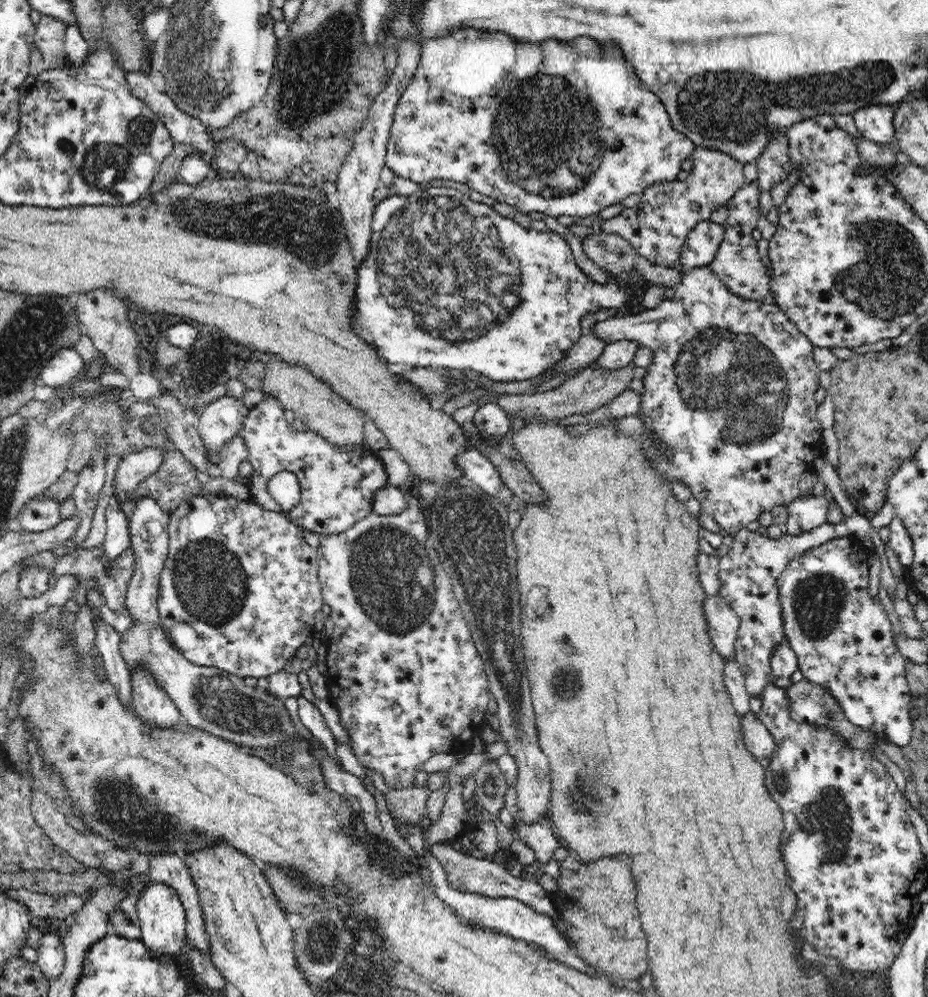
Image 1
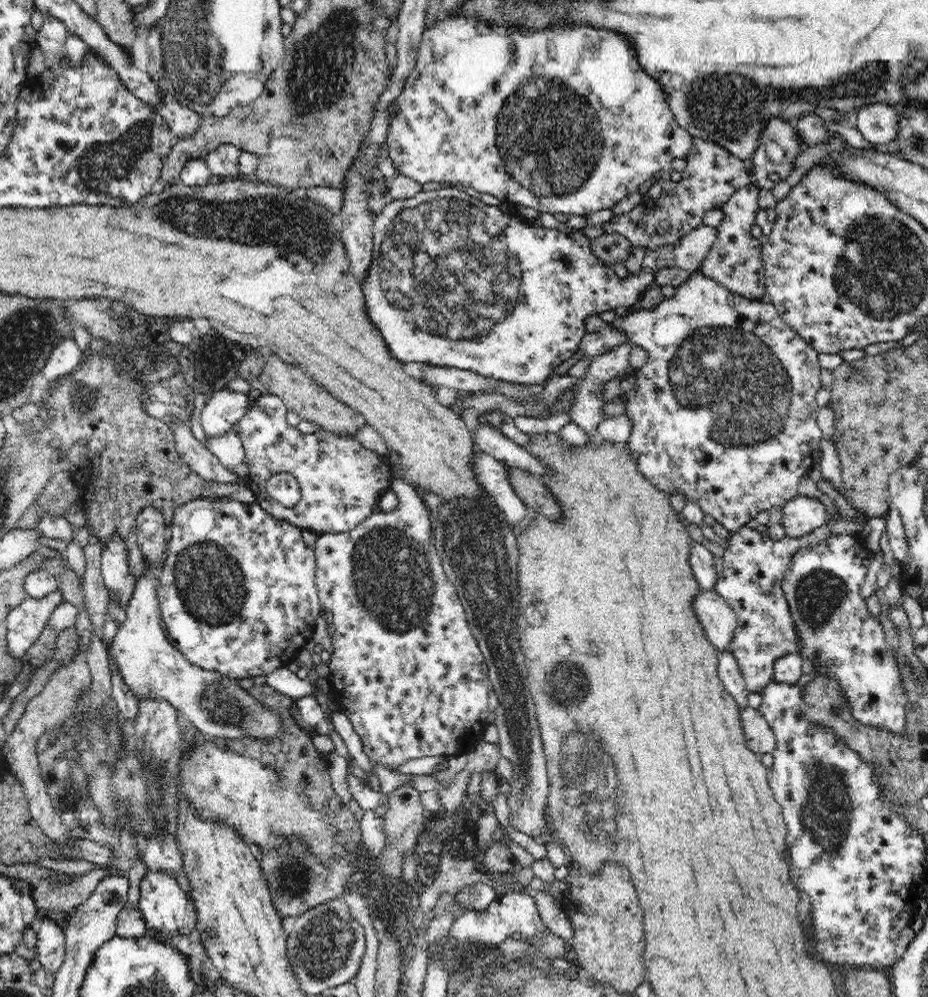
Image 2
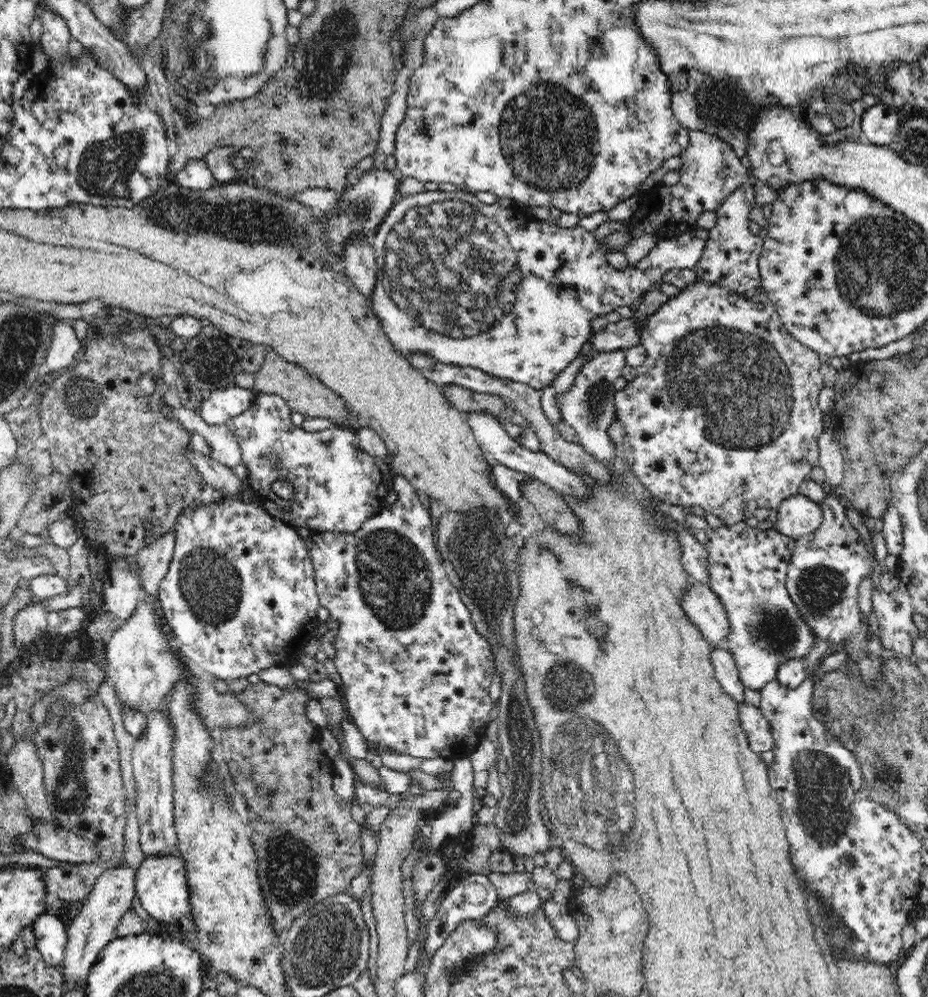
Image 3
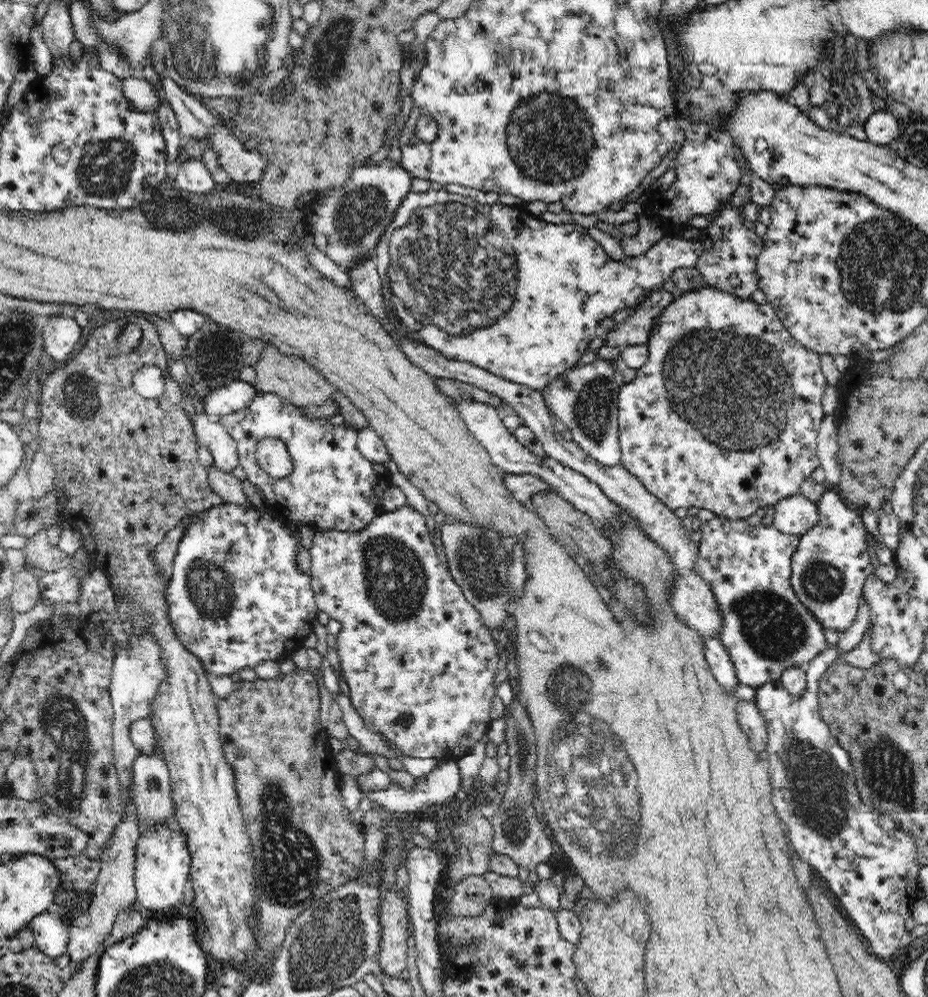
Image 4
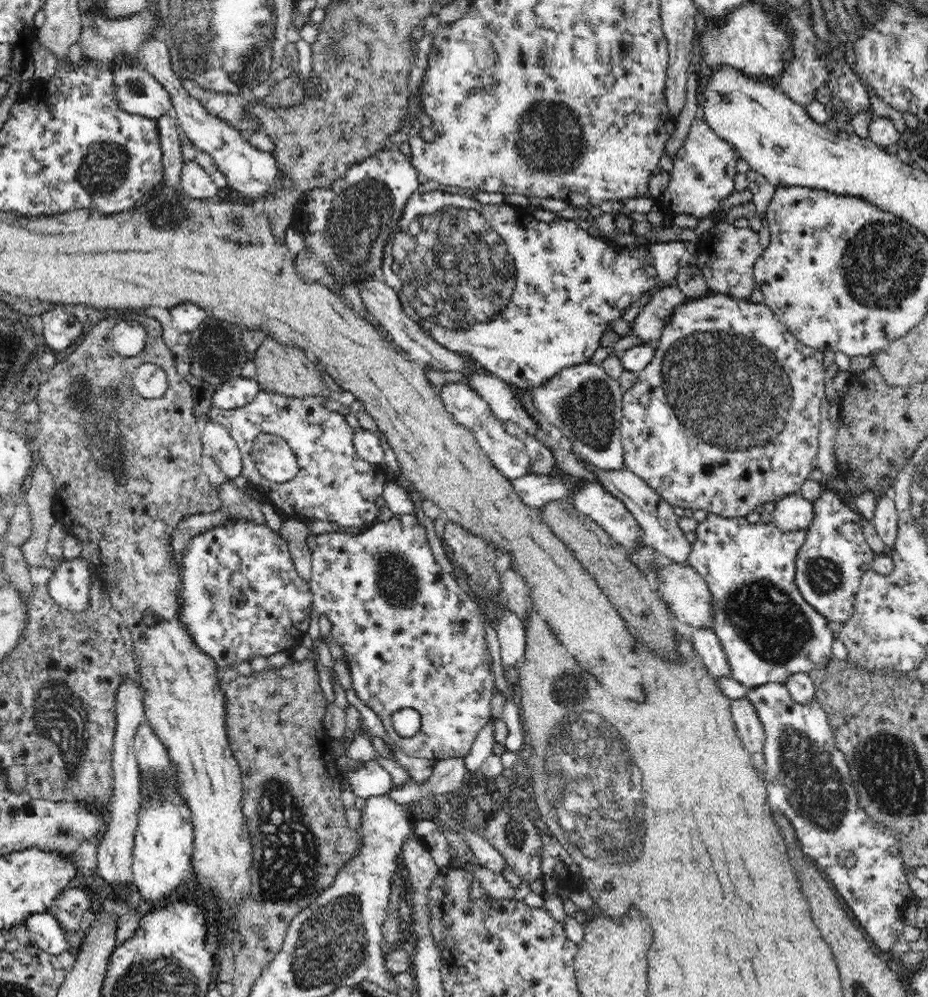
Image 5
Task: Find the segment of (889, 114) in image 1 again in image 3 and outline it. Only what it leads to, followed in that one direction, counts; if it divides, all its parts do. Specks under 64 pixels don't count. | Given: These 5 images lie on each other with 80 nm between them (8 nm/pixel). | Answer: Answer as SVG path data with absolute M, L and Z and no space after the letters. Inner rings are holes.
M882 103L865 109L861 116L862 131L859 140L878 146L894 142L900 132L903 115L901 110Z

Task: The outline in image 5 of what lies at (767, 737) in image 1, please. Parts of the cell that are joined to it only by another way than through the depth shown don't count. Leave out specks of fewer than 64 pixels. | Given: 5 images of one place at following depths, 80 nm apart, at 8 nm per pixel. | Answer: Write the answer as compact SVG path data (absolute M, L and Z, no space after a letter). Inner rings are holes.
M737 699L729 702L730 719L733 728L742 743L744 750L750 755L763 752L765 734L756 710L748 700Z

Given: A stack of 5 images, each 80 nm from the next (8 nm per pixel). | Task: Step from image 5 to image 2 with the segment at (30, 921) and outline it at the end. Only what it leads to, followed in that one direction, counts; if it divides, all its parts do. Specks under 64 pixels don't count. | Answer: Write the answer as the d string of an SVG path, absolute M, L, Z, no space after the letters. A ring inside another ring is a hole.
M49 918L35 920L30 926L37 934L34 950L48 972L58 972L65 959L65 931Z

